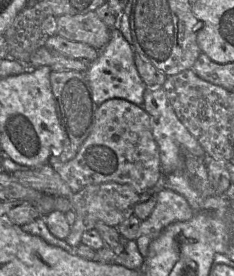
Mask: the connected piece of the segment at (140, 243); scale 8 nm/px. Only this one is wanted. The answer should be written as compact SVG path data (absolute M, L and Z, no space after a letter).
M158 188L156 206L151 215L140 224L135 240L141 255L146 258L151 243L170 224L188 221L196 212L186 198L172 190Z

